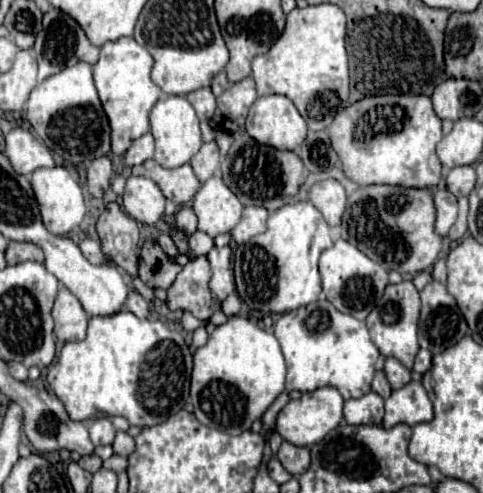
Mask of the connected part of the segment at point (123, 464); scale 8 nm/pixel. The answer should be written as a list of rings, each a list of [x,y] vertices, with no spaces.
[[[111,455],[107,461],[103,461],[103,467],[111,469],[111,471],[115,471],[119,475],[119,473],[123,473],[127,469],[127,459],[121,457],[121,455]]]

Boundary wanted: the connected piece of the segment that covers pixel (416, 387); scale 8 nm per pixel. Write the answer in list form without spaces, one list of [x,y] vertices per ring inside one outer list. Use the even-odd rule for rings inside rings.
[[[409,381],[405,387],[395,389],[385,401],[383,427],[391,429],[393,425],[417,425],[433,419],[433,405],[427,397],[421,381]]]

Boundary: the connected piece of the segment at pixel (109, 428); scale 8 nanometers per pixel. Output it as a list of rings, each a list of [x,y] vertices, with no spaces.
[[[101,417],[97,421],[93,421],[89,425],[89,435],[91,435],[91,441],[95,447],[99,445],[111,445],[113,439],[115,439],[115,427],[111,425],[111,421],[107,417]]]

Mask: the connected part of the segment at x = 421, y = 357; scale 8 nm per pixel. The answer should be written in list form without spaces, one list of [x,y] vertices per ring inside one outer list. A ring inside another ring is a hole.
[[[419,349],[417,357],[415,357],[415,365],[413,365],[413,371],[415,373],[425,373],[427,369],[431,367],[431,353],[427,349]]]

